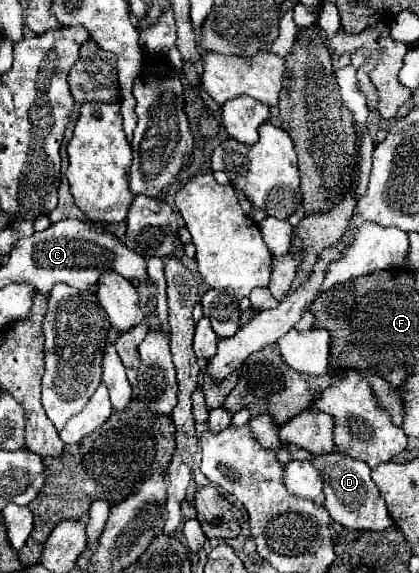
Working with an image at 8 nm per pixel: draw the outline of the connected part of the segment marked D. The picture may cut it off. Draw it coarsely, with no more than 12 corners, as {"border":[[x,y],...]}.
{"border":[[314,456],[324,506],[350,530],[394,526],[368,464]]}

